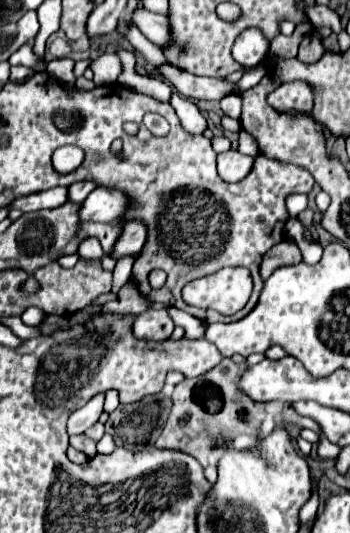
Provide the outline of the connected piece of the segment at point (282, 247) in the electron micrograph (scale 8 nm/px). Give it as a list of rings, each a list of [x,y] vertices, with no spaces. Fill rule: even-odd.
[[[284,240],[278,246],[274,246],[272,250],[268,250],[268,254],[264,254],[262,264],[260,264],[260,276],[266,280],[272,274],[272,270],[276,270],[280,266],[292,266],[296,262],[302,262],[302,254],[300,254],[298,246]]]

